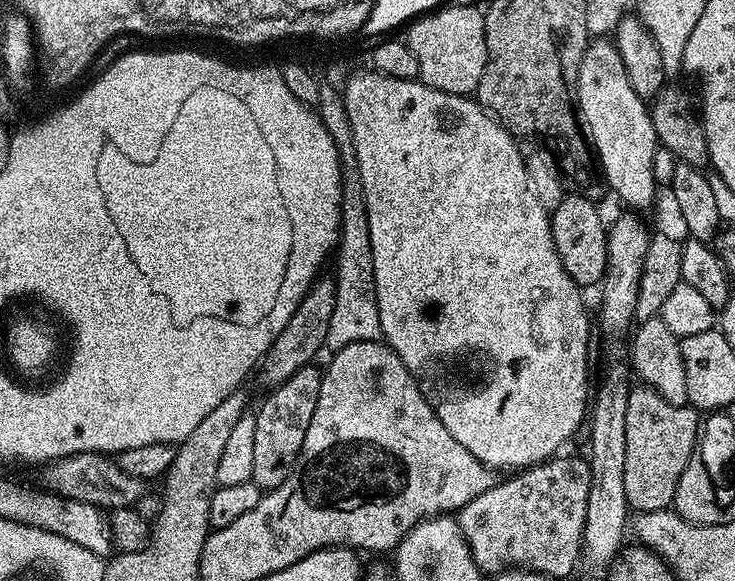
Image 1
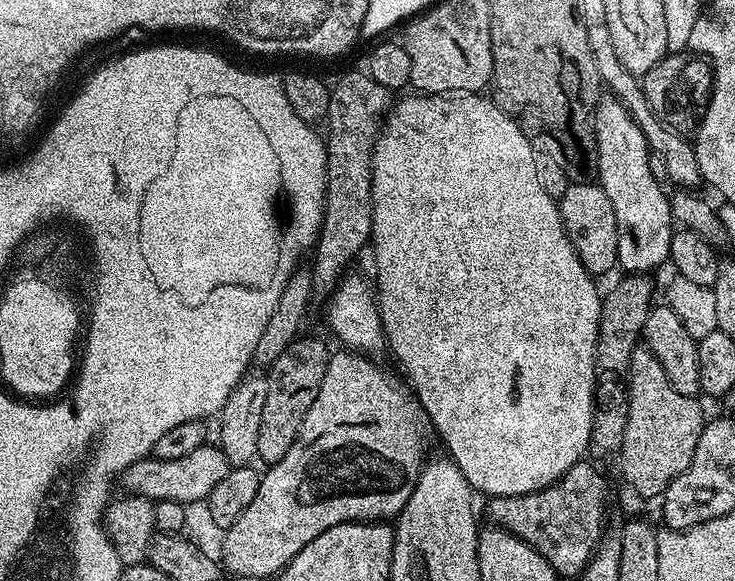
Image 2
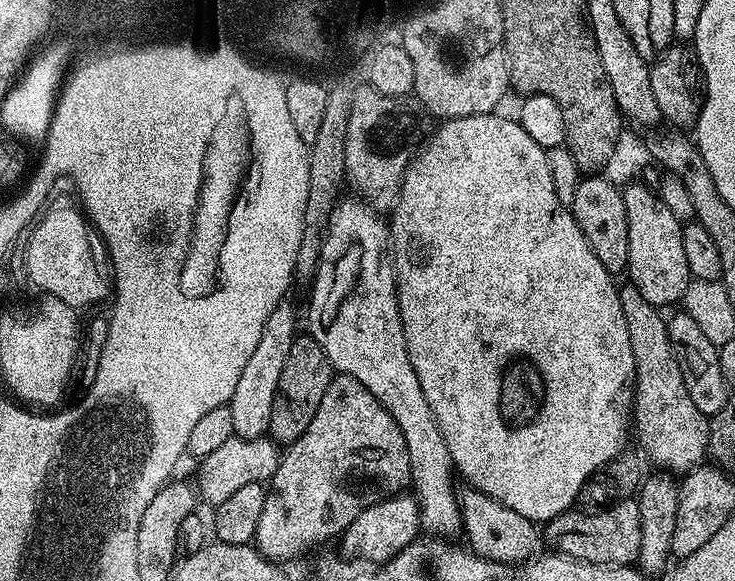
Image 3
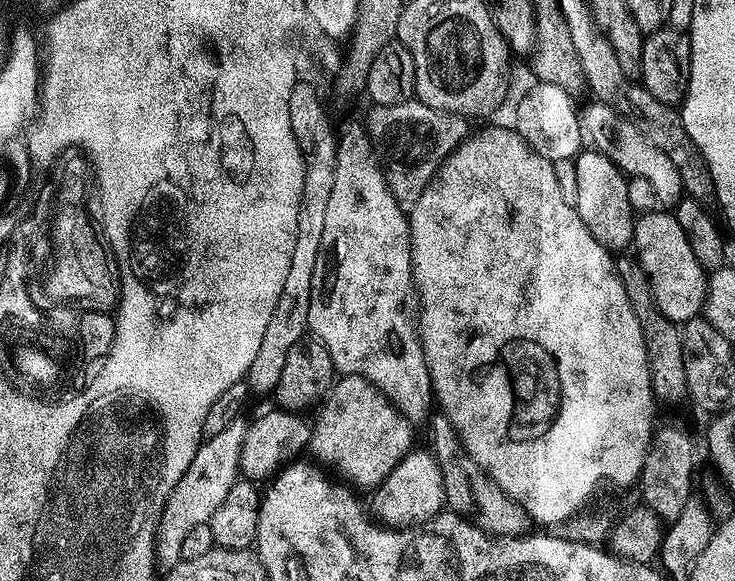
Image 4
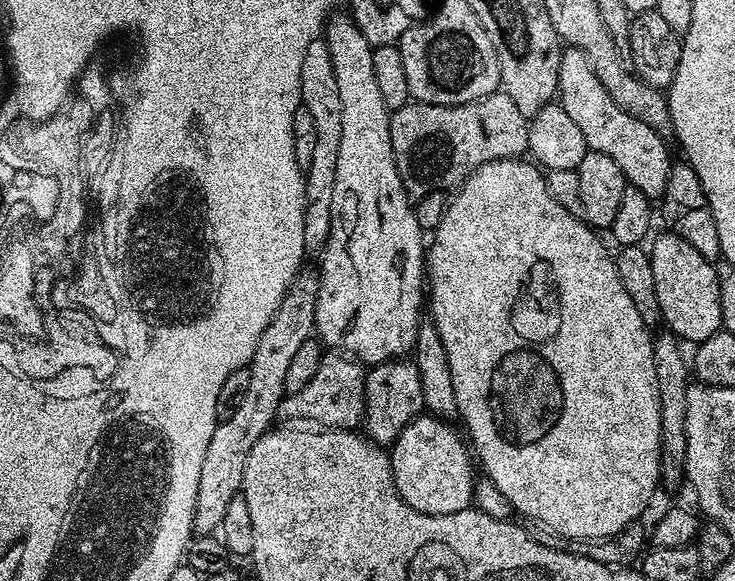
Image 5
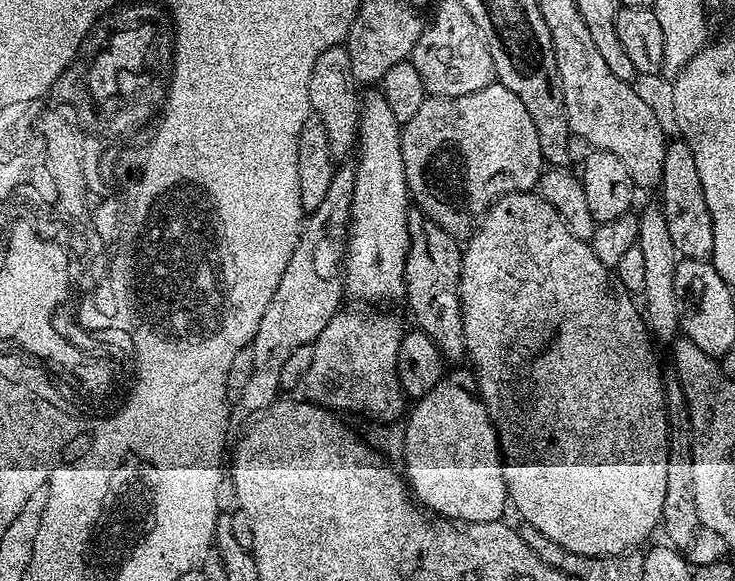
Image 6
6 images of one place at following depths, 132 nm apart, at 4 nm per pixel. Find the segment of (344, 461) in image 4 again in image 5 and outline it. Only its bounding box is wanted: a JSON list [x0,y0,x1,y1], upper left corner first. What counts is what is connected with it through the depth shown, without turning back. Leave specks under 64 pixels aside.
[363,358,425,446]

